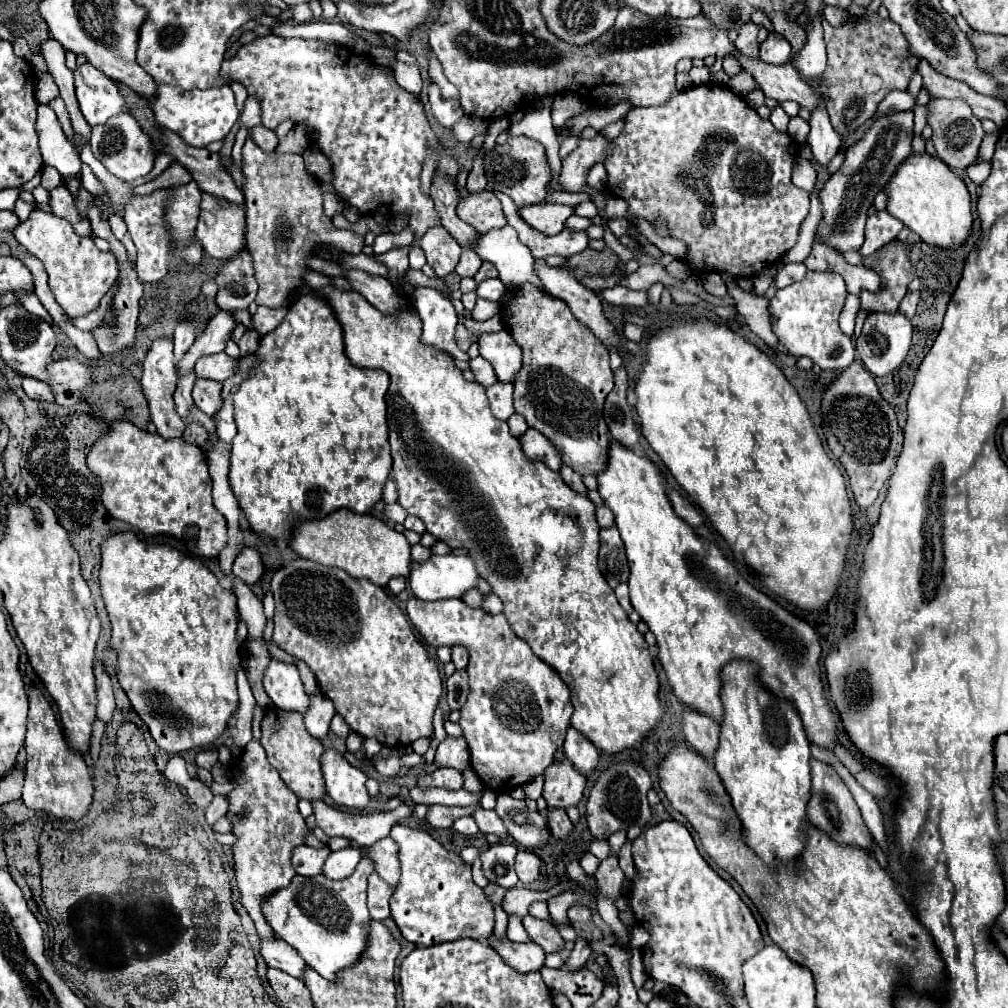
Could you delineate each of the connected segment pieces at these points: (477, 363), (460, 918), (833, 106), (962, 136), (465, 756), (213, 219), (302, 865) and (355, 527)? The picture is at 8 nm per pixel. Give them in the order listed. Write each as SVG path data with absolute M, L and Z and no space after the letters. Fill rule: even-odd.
M478 356L476 360L474 360L474 358L470 360L470 370L474 372L476 382L478 382L478 384L482 384L484 388L486 388L486 386L492 386L492 384L498 380L498 378L496 378L496 374L492 372L490 362L488 362L488 360L484 360L484 358L480 358L480 356Z
M396 824L390 832L390 836L398 844L398 860L402 868L400 884L396 886L392 898L390 898L390 912L400 928L402 936L408 942L414 942L416 946L434 946L442 942L452 942L460 938L472 938L472 940L486 940L484 936L490 936L494 930L494 908L492 902L484 896L482 888L478 888L472 880L472 866L466 864L458 852L446 850L440 842L436 842L430 834L422 830L412 830L406 826Z
M878 16L872 20L858 18L856 26L848 26L846 22L838 28L832 28L824 20L824 40L828 50L828 96L832 100L828 102L828 114L834 130L844 140L876 112L876 106L890 90L904 90L908 86L918 58L908 50L908 42L900 28ZM884 42L892 42L892 48Z
M934 98L928 102L930 114L928 124L932 126L932 140L936 146L936 154L954 170L968 168L974 158L978 156L980 142L984 138L984 130L980 126L980 120L972 114L970 106L962 100L946 100L946 98Z
M448 738L438 746L434 764L440 766L450 766L456 770L466 770L470 766L470 754L468 754L468 744L464 738Z
M202 192L196 240L210 256L228 260L238 254L246 244L244 230L246 224L242 206L234 208L232 202Z
M298 846L292 854L292 866L298 874L304 876L316 876L322 872L322 864L326 860L326 856L330 854L328 848L324 850L314 850L310 846Z
M340 508L324 518L296 522L292 528L290 548L306 560L342 568L352 578L366 578L378 586L386 586L392 576L408 576L410 544L404 534L392 530L372 514L358 514L348 508Z

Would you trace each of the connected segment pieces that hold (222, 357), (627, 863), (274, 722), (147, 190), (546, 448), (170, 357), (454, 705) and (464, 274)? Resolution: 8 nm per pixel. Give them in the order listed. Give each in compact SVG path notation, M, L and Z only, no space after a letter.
M218 352L218 354L212 354L212 356L202 356L196 362L196 376L198 378L224 382L232 374L234 374L234 358L230 358L224 352Z
M630 840L624 842L624 846L620 848L618 852L618 862L620 862L620 868L622 872L626 874L626 878L634 878L634 866L632 866L632 854L630 854Z
M272 708L270 716L264 716L264 720L262 720L260 744L266 750L270 766L280 772L280 778L284 780L284 784L294 794L298 794L298 798L320 800L326 794L324 778L320 772L320 754L324 752L324 748L322 748L322 742L304 728L300 714Z
M175 162L155 180L135 187L132 194L134 196L147 195L161 188L184 185L190 181L192 181L191 174L182 165Z
M528 428L526 434L520 438L520 444L522 444L522 450L524 454L530 458L530 460L538 460L538 462L544 462L550 470L560 470L560 456L556 452L556 448L552 446L552 442L548 442L540 432Z
M164 336L164 338L158 338L154 340L152 348L148 350L146 354L146 360L144 360L144 374L142 374L142 390L148 398L148 406L150 406L150 416L152 416L152 424L156 426L158 434L164 436L164 438L180 438L184 428L186 428L186 422L178 418L176 410L174 410L174 400L172 400L172 392L174 392L174 386L176 386L176 368L174 368L174 340L170 336Z
M456 670L446 680L446 700L450 710L460 710L468 696L468 674L466 670Z
M464 250L460 256L460 262L456 266L456 274L460 278L472 278L478 272L480 264L482 264L482 260L478 254L474 254L474 250Z

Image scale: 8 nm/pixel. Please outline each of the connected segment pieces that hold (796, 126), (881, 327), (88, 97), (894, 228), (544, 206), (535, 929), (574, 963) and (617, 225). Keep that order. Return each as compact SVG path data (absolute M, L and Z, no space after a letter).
M794 116L794 118L790 118L790 124L788 124L788 134L796 140L796 142L804 142L806 140L806 136L808 136L808 130L810 130L810 126L808 126L808 122L804 120L804 118L800 118L800 116Z
M876 312L876 314L868 314L864 328L862 328L862 334L856 340L856 350L858 350L858 354L870 374L886 376L904 362L904 358L910 350L910 340L912 340L910 318L904 318L900 312L896 312L896 314Z
M90 62L74 70L74 80L80 110L90 126L104 124L112 114L126 110L118 86Z
M886 210L876 212L872 216L868 216L866 222L866 242L860 248L860 254L866 258L872 252L876 252L880 246L888 244L890 240L894 240L898 236L898 232L902 230L902 222L894 216L890 216Z
M540 202L540 204L534 204L534 206L520 208L522 220L528 226L532 226L534 230L538 230L538 232L542 232L546 236L554 236L554 234L562 232L564 230L564 222L572 214L574 214L572 206L548 204L548 202Z
M524 916L522 924L524 924L530 940L540 944L546 952L558 952L564 946L562 936L552 928L552 924L548 924L544 920L538 920L534 916Z
M578 938L576 940L576 946L574 946L570 958L568 958L568 962L564 962L560 970L566 972L566 974L574 974L574 972L578 972L578 968L582 968L586 964L588 956L590 956L590 948L586 946L586 940Z
M614 218L614 220L608 220L608 228L614 232L616 238L620 238L630 232L630 222L626 218Z

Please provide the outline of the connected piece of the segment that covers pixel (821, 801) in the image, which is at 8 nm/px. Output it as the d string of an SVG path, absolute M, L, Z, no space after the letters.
M810 760L810 768L812 768L812 790L810 790L810 800L808 800L808 820L818 826L820 830L824 830L828 836L832 836L836 842L844 842L844 844L856 844L862 846L864 850L870 852L870 842L872 836L868 832L868 828L862 822L860 810L850 794L850 790L846 788L844 780L836 774L836 770L820 760Z

